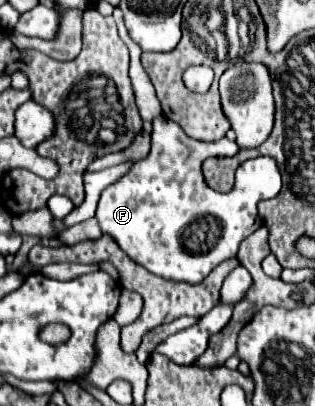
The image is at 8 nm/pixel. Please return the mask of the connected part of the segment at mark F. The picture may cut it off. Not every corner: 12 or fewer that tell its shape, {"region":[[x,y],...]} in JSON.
{"region":[[152,120],[150,154],[106,190],[100,230],[138,264],[202,282],[262,226],[280,188],[216,192],[236,142]]}

